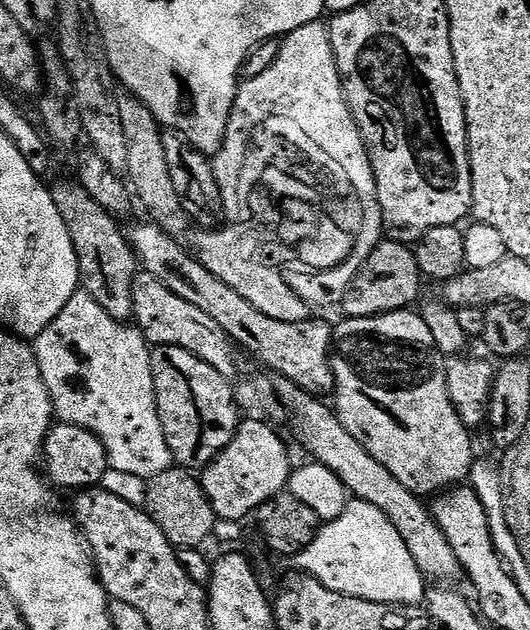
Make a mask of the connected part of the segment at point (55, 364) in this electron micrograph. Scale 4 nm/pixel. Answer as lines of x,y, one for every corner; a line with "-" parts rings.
76,290
65,310
61,310
61,314
49,322
47,329
35,337
33,347
45,386
51,395
55,416
62,423
81,426
97,434
107,451
110,468
150,478
173,466
169,442
165,442
165,430
157,410
151,369
152,345
148,344
138,327
109,318
109,314
93,302
90,294

